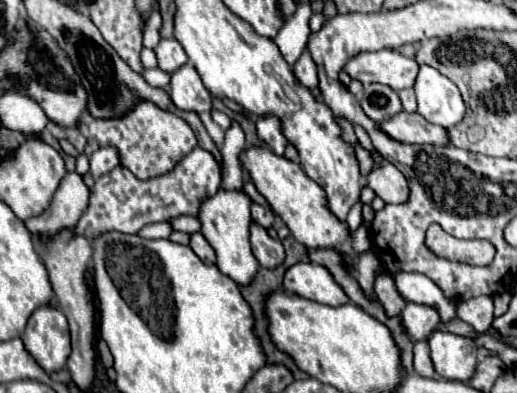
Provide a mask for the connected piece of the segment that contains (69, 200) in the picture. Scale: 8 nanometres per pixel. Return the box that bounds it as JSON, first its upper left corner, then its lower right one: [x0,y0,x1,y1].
[26,171,90,233]

